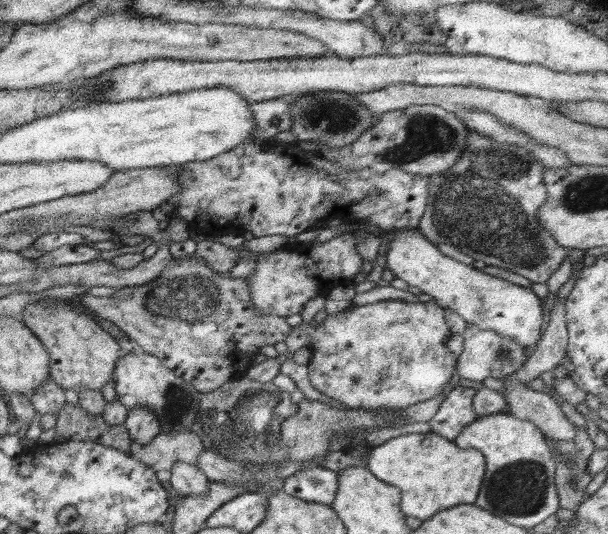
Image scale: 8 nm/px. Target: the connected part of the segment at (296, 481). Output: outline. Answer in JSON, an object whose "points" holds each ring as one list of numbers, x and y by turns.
{"points":[[324,467,302,469,284,480,283,489,306,502,331,506,337,491,337,472]]}

